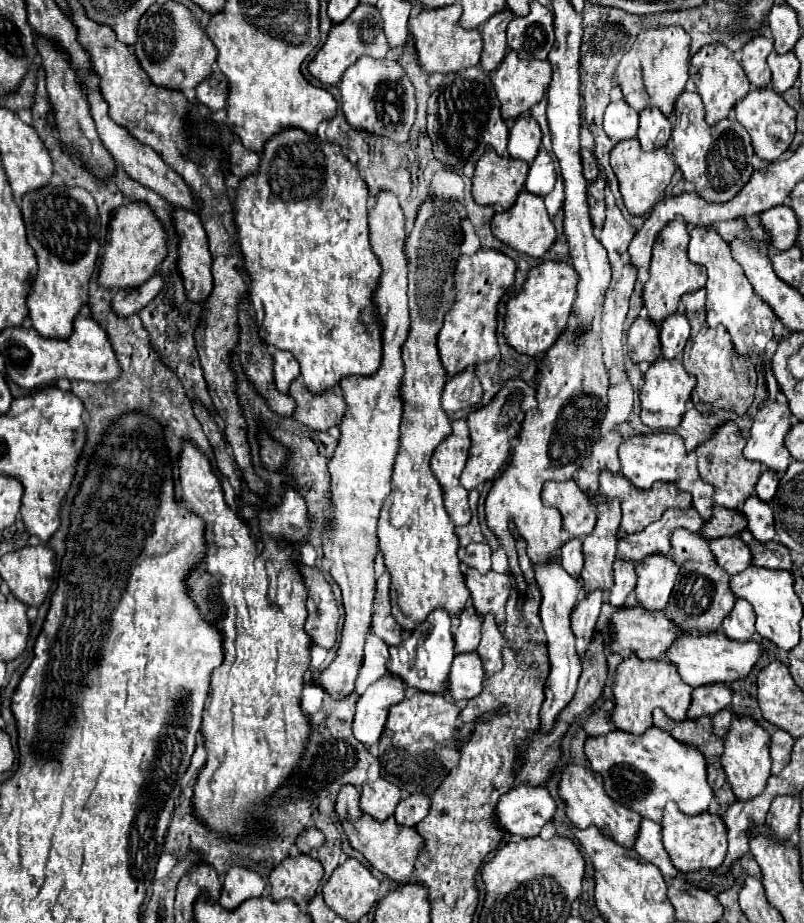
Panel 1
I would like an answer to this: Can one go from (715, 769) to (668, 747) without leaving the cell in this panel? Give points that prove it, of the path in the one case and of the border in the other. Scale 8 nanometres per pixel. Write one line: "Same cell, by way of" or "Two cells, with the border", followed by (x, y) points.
Two cells, with the border (654, 725), (668, 732), (675, 740), (691, 743), (701, 750), (706, 760), (708, 781), (716, 791)

